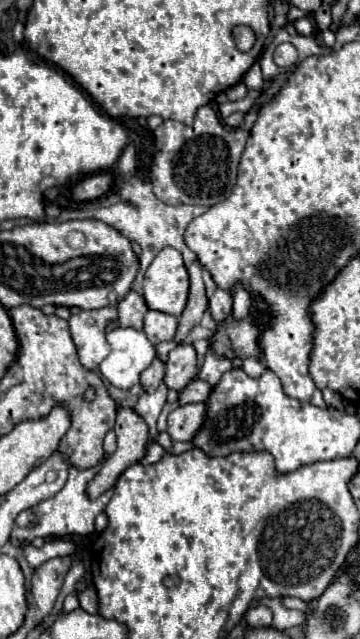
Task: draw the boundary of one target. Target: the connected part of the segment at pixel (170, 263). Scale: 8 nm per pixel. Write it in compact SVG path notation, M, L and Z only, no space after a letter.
M163 248L149 264L143 280L143 298L151 310L179 316L187 304L189 276L181 252Z

